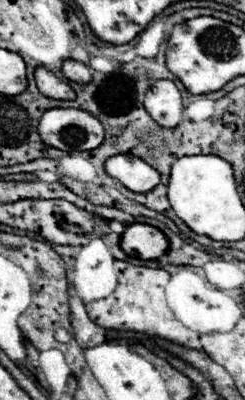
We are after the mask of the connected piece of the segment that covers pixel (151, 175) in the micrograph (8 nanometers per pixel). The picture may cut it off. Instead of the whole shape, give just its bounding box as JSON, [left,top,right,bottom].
[105,154,159,192]

